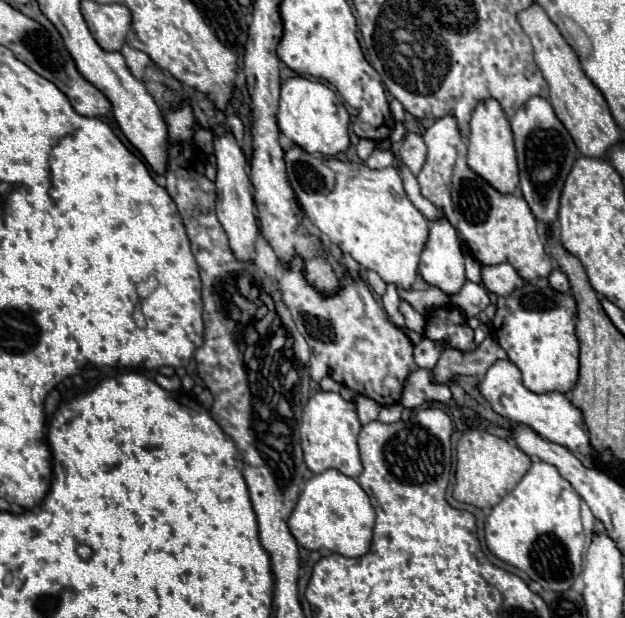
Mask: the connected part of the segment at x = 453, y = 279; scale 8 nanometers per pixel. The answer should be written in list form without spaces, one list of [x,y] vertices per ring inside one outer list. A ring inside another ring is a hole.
[[[447,220],[431,222],[429,240],[419,262],[419,274],[429,286],[439,288],[447,296],[457,294],[467,282],[457,232]]]

